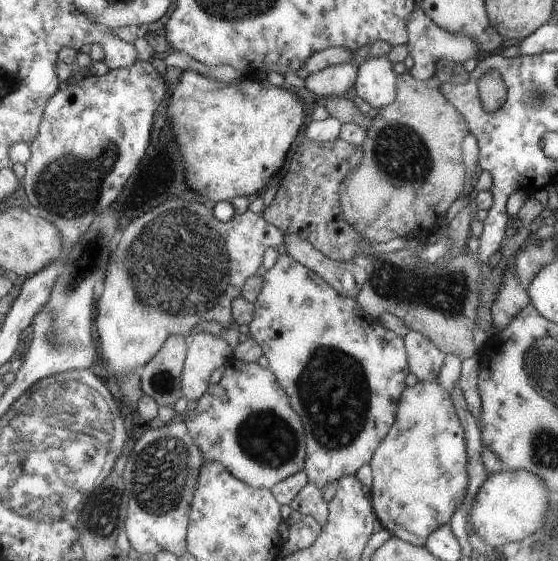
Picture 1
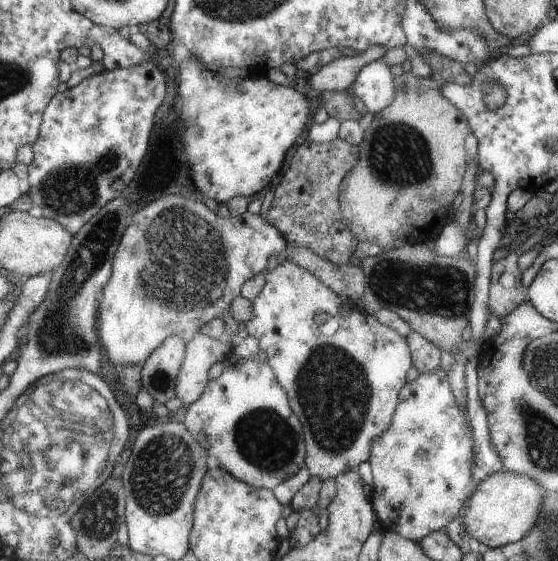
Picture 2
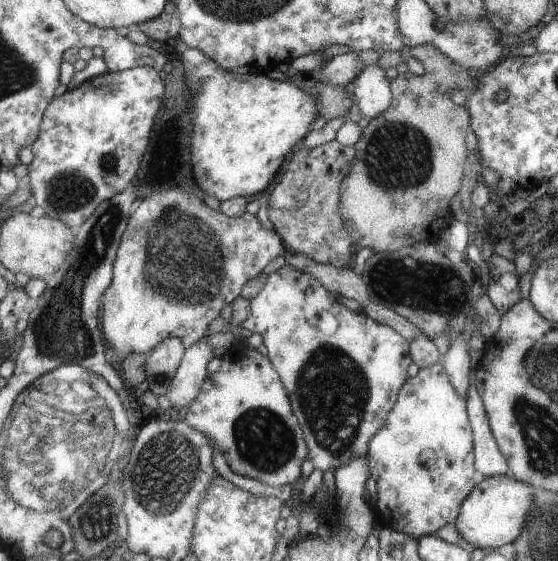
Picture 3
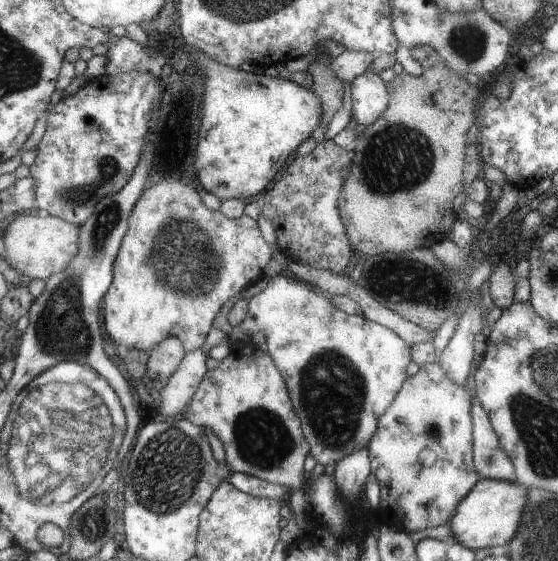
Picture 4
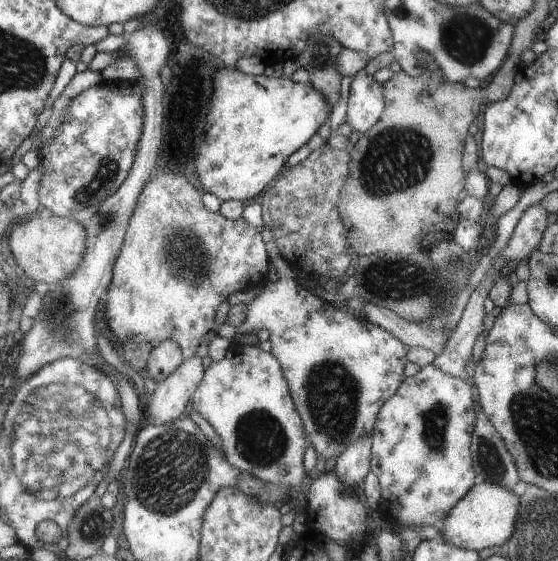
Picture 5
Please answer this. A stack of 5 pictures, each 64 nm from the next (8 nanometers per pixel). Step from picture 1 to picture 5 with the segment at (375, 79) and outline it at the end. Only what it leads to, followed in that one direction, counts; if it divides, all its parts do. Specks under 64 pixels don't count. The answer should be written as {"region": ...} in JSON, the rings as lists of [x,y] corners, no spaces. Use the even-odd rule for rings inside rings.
{"region":[[[363,73],[353,77],[347,99],[345,123],[352,131],[367,133],[383,111],[383,88],[372,76]]]}

